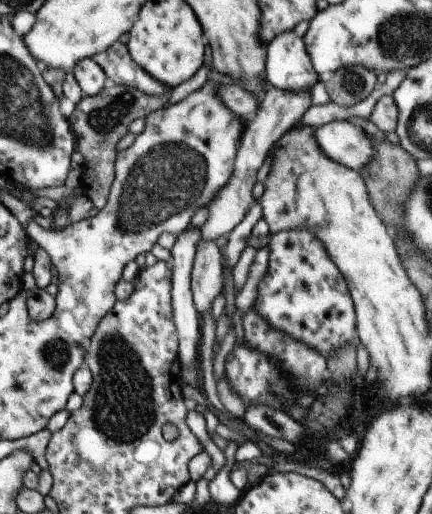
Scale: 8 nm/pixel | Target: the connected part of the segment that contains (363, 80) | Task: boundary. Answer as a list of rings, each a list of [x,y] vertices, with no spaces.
[[[351,65],[335,71],[333,79],[325,82],[324,87],[331,101],[341,107],[351,107],[367,99],[379,86],[377,75],[369,67]]]

